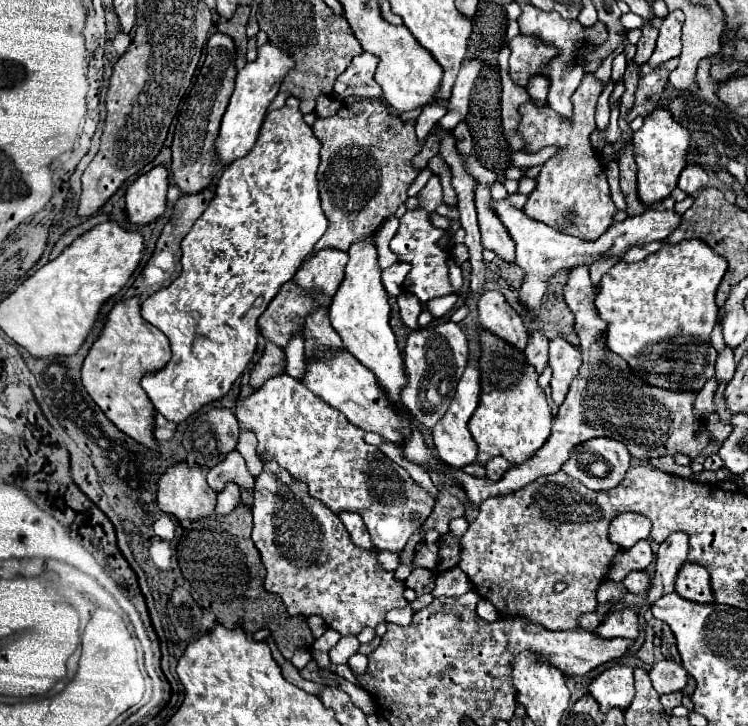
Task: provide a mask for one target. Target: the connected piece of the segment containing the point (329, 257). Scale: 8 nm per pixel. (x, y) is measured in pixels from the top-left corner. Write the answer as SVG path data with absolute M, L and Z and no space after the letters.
M324 249L318 255L306 259L292 281L300 287L314 287L326 297L334 297L342 285L346 263L348 253L338 249Z

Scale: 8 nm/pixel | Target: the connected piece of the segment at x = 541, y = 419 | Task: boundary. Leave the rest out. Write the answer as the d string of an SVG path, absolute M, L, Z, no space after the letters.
M480 329L480 405L468 421L468 429L478 445L478 463L486 463L488 459L502 455L510 461L510 465L524 463L532 457L538 447L542 447L550 435L552 411L546 403L544 391L538 385L536 369L526 363L526 357L512 343L504 343L498 335Z

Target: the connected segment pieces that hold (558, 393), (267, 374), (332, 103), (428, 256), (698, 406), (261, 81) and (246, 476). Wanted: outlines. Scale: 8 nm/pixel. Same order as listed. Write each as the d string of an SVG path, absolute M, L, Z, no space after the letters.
M562 337L550 341L550 367L552 367L552 399L560 405L568 393L572 379L578 375L580 369L580 351L572 343Z
M266 343L262 359L250 371L250 385L254 389L260 389L268 379L272 379L284 371L286 371L286 353L278 351L278 347L274 347L274 343Z
M318 97L316 103L316 115L318 117L332 117L338 113L338 109L342 107L342 101L332 99L332 97Z
M432 175L430 181L426 183L426 187L418 193L418 201L420 207L418 209L408 209L404 213L404 217L400 219L400 227L398 233L394 235L390 249L398 255L398 261L404 261L410 265L410 271L404 279L402 289L406 293L416 295L420 301L428 301L432 297L440 297L440 295L448 295L452 293L450 289L450 279L448 279L448 261L450 261L450 249L442 247L438 241L448 235L444 229L434 227L430 215L436 211L438 205L444 203L444 195L442 195L442 185L440 185L440 177Z
M712 377L712 379L708 379L706 385L696 393L696 401L694 401L694 413L696 413L696 417L708 417L710 413L714 413L712 397L714 397L716 387L718 387L718 381Z
M266 43L258 47L258 59L254 63L246 63L246 67L238 71L236 89L230 97L230 105L222 117L222 125L216 137L216 155L226 167L234 163L236 159L244 157L254 147L266 109L276 97L280 83L290 67L294 67L294 61L288 55L284 55L280 49L276 49L274 45Z
M236 449L230 451L230 455L226 455L226 459L222 463L218 463L218 467L210 469L210 487L214 491L222 491L226 481L234 481L248 489L254 487L254 477L248 473L246 461L240 455L240 451L236 451Z

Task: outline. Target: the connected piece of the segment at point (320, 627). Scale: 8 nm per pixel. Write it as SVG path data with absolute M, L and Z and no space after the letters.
M318 615L308 617L308 625L310 625L310 629L312 629L312 633L314 633L316 639L320 638L328 628L325 621L321 617L318 617Z

